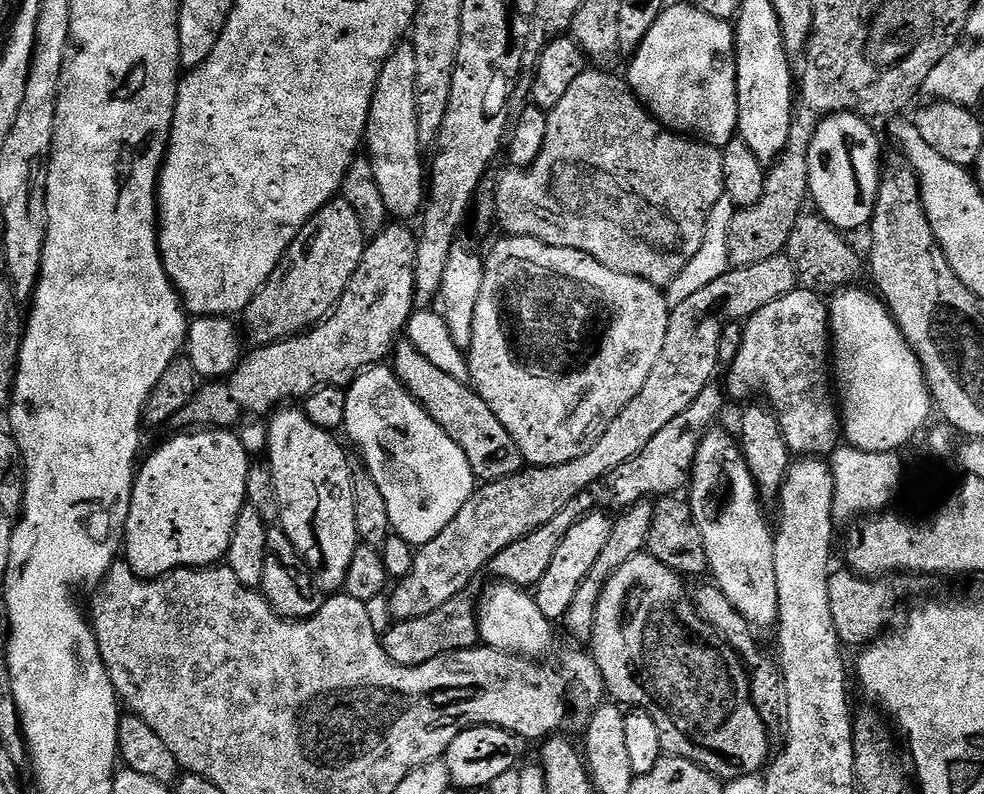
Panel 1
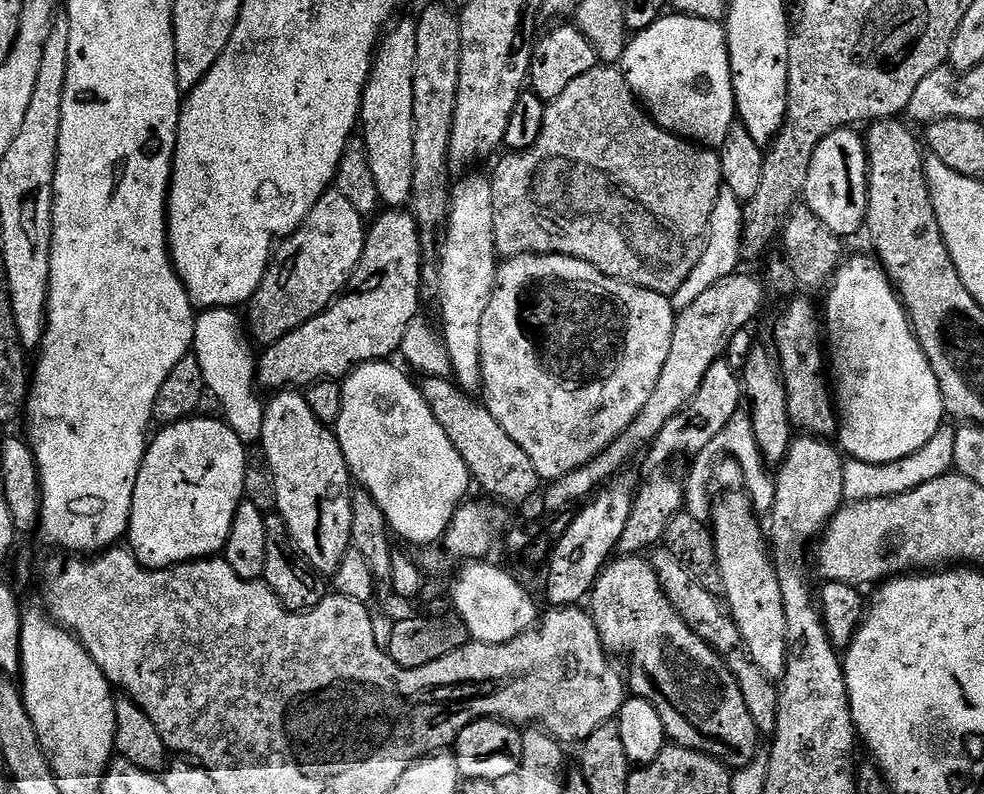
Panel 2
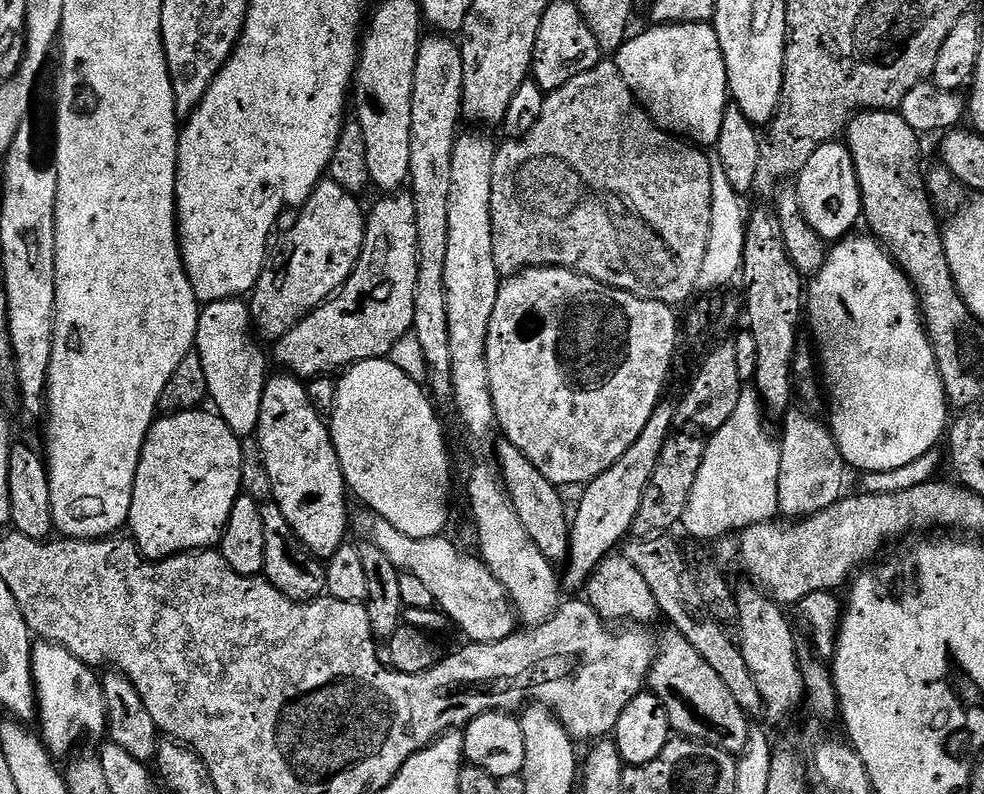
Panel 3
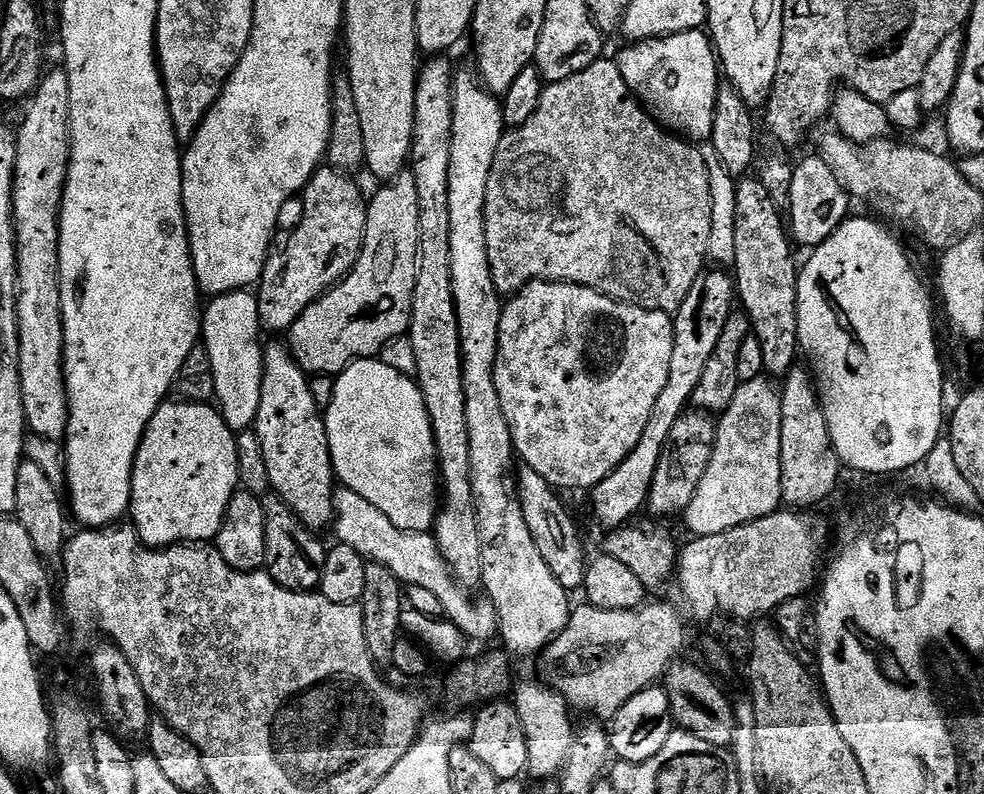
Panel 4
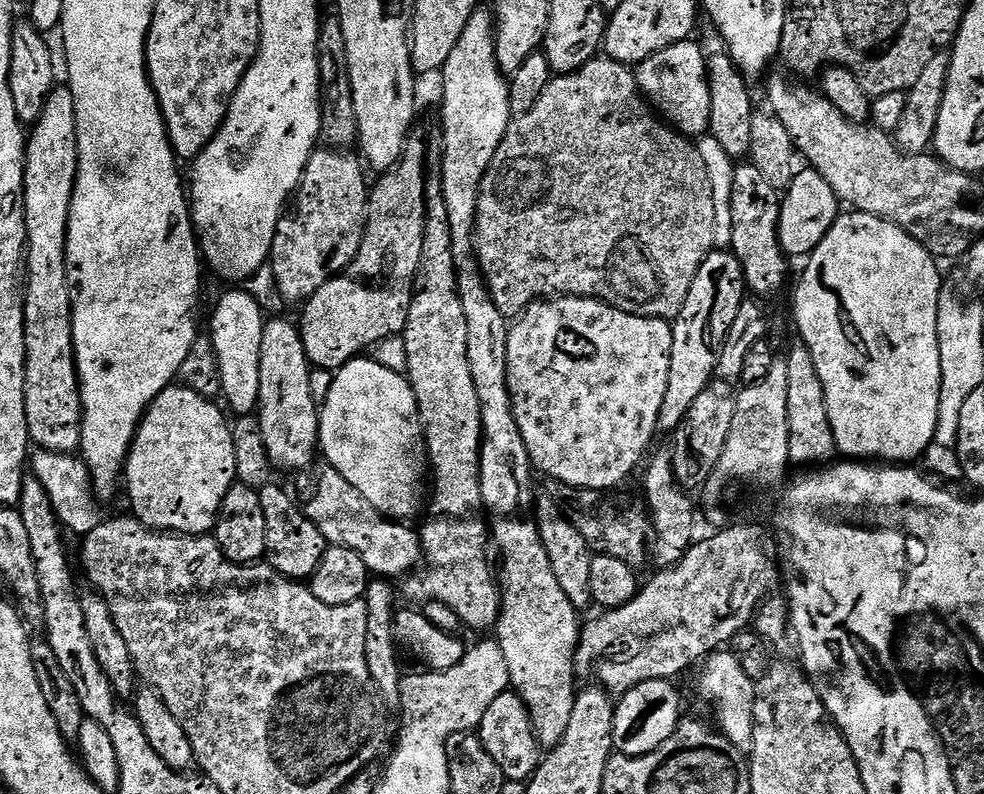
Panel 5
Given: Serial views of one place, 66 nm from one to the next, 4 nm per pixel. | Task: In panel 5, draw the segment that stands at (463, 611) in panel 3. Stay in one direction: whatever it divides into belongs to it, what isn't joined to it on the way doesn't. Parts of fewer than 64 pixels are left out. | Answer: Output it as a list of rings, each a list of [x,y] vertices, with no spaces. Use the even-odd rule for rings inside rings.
[[[324,466],[317,474],[316,493],[306,504],[306,514],[316,523],[318,530],[322,530],[331,547],[354,550],[358,558],[366,562],[373,577],[404,578],[421,563],[419,535],[413,529],[411,532],[407,523],[383,516],[377,508],[370,506],[370,502],[366,502],[366,498],[362,498],[362,494],[358,494],[358,490],[354,490],[354,486],[350,486],[350,482],[346,482],[346,478],[331,466]]]

